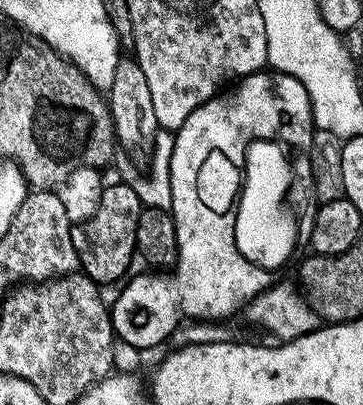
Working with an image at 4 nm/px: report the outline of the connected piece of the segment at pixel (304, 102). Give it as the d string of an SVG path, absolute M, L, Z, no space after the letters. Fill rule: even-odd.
M260 72L238 79L230 88L198 106L189 120L185 120L185 124L174 131L170 212L175 220L179 258L170 272L148 272L130 279L126 283L128 286L116 296L115 303L110 303L111 326L120 343L128 342L139 350L159 346L170 339L171 333L184 320L225 320L221 318L235 313L238 315L247 303L270 289L273 285L272 271L247 260L238 251L234 240L235 217L246 172L246 152L251 142L263 139L278 140L288 147L307 148L311 145L315 129L311 101L302 84L288 74Z

